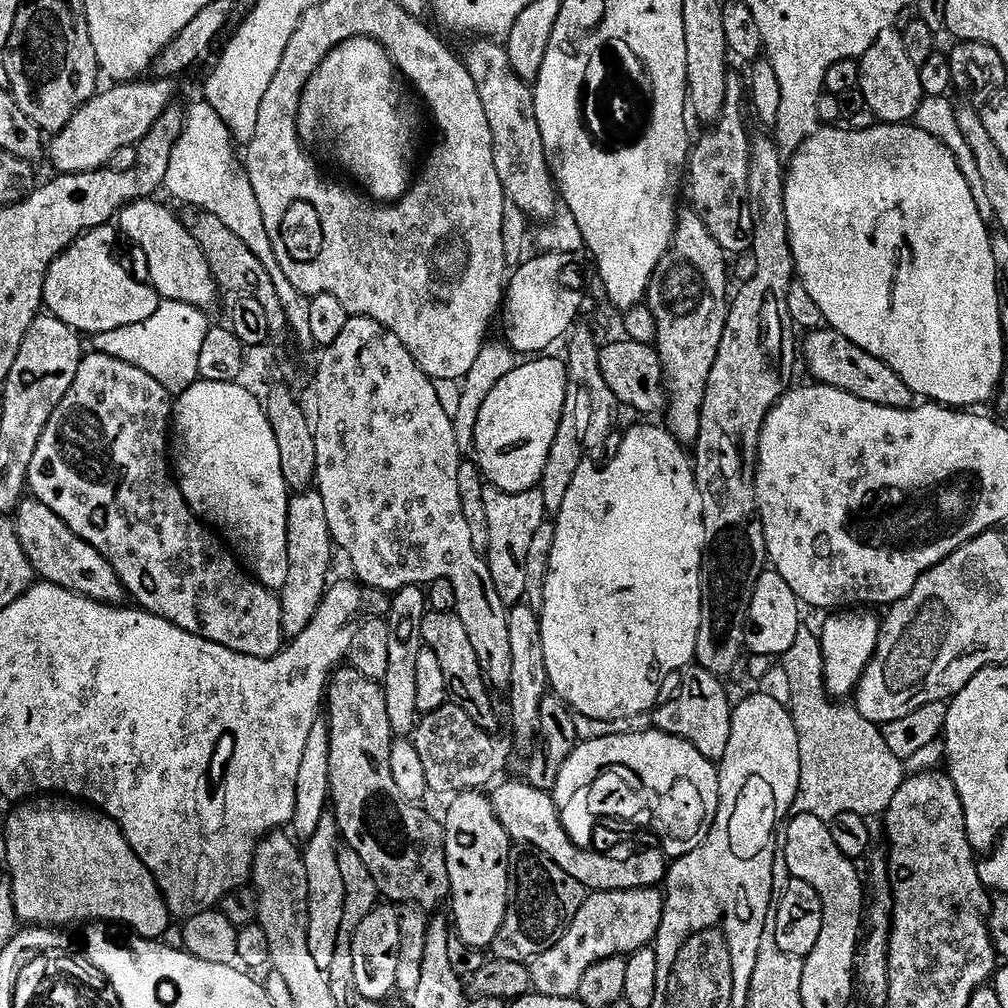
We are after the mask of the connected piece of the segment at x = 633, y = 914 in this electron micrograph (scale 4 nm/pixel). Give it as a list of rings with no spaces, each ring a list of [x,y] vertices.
[[[656,888],[588,892],[582,910],[550,950],[531,961],[531,987],[541,996],[572,998],[582,986],[582,974],[598,961],[611,956],[629,957],[640,948],[649,947],[660,929],[662,896]]]

